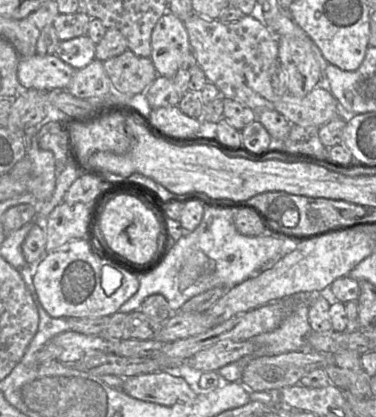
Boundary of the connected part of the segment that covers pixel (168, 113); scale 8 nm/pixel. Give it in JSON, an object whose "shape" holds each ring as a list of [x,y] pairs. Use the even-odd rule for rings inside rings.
{"shape":[[[178,106],[154,108],[148,112],[151,122],[171,135],[197,134],[201,126],[201,119],[185,115]]]}

